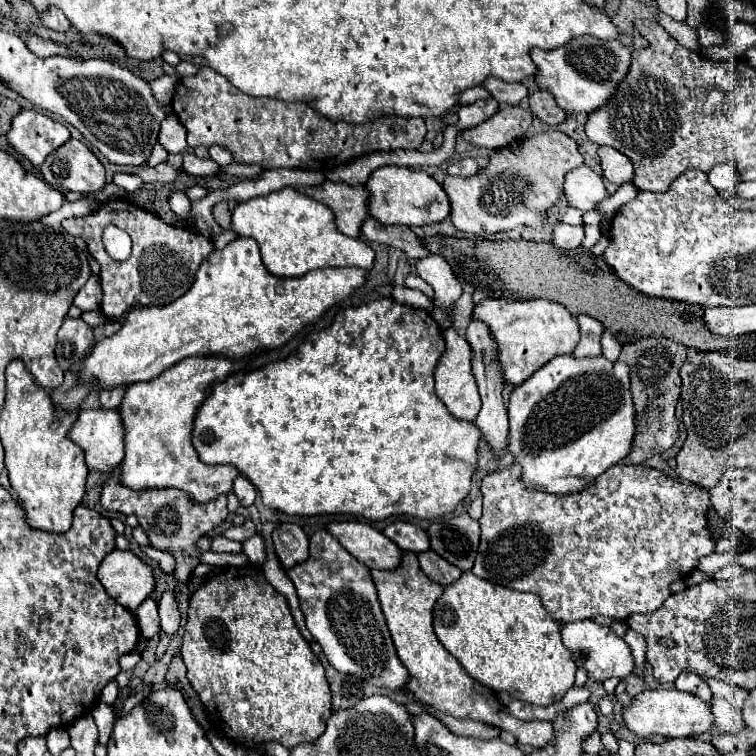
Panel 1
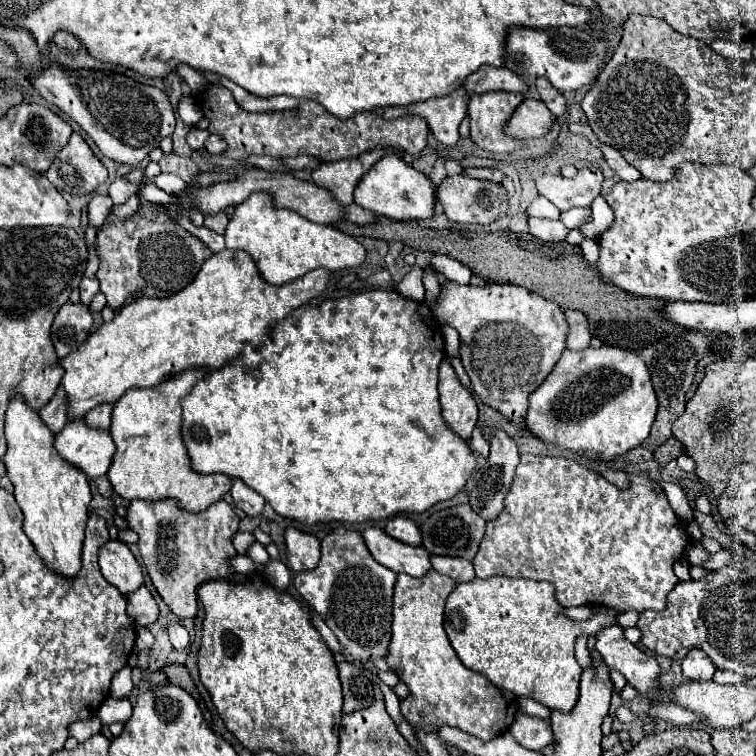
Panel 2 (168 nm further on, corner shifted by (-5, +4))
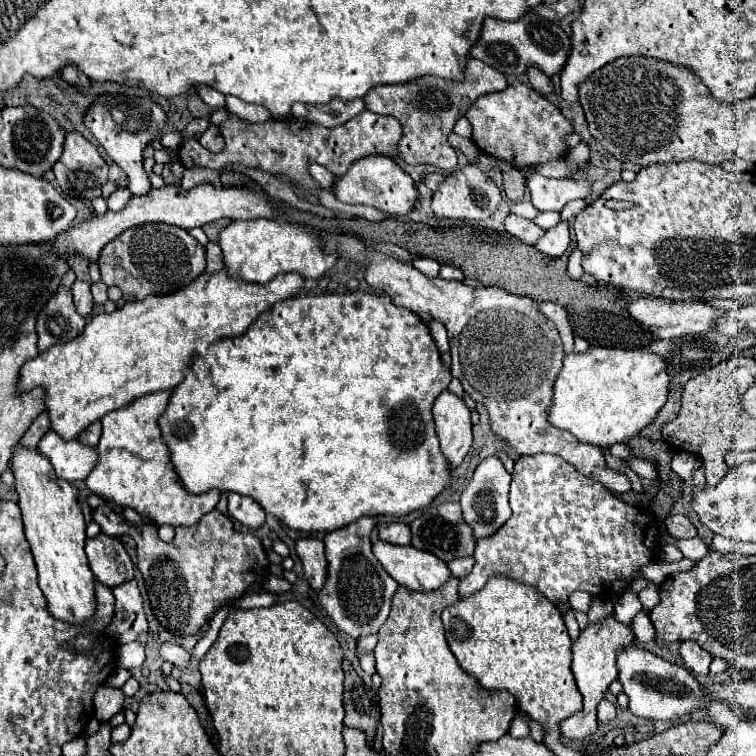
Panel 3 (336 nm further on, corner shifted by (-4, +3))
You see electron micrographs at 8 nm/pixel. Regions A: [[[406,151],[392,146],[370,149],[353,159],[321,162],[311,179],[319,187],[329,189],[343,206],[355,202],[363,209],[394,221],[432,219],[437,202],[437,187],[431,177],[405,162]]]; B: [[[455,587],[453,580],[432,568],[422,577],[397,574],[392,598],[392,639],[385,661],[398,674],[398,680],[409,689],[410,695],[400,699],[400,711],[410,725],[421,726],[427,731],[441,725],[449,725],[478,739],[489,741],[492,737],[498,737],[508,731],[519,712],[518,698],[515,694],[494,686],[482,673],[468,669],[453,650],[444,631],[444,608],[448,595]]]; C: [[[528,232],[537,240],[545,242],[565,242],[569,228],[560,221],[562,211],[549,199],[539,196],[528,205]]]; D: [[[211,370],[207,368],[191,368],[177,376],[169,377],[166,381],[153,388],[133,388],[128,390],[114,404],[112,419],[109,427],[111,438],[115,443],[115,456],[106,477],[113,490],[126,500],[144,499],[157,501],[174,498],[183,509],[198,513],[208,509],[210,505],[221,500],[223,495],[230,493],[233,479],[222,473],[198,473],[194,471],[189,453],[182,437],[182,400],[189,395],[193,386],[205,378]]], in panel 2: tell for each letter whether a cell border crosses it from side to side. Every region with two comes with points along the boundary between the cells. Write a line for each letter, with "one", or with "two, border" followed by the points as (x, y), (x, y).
A: two, border (401, 158), (397, 154), (386, 154), (381, 157), (358, 181), (353, 192), (354, 201)
B: one
C: two, border (529, 218), (542, 217), (559, 220)
D: one

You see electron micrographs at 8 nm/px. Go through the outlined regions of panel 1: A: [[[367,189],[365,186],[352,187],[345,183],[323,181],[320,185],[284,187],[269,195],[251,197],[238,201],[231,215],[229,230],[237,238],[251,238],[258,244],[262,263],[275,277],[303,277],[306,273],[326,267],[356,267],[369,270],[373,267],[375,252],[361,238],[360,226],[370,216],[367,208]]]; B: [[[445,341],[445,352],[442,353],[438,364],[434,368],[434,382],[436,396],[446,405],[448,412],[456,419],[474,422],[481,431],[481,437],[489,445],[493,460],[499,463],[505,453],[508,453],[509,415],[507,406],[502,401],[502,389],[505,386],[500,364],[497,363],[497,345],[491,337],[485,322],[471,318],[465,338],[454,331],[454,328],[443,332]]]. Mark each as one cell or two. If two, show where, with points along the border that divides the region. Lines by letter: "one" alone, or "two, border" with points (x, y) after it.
A: two, border (294, 190), (302, 192), (328, 207), (335, 226), (345, 235), (360, 238)
B: two, border (465, 337), (471, 349), (471, 372), (475, 379), (481, 403), (473, 421)

